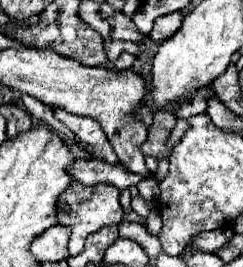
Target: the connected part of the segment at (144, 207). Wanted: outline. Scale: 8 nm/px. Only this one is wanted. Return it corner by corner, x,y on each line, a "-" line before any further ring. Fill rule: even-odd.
137,196
137,198
133,198
133,204
131,204
131,208
133,208
133,211
141,219
143,219
143,222
145,222
149,212
152,209
152,205
146,200
143,200
141,196

